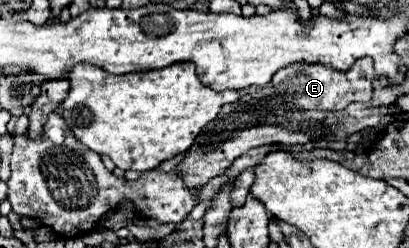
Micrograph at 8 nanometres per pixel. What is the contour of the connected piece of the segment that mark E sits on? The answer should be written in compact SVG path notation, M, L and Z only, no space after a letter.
M358 59L354 67L346 73L334 71L326 65L310 65L310 63L294 63L290 67L280 69L274 79L272 87L278 95L286 101L302 107L302 109L322 109L322 111L336 111L346 109L354 101L370 101L372 99L372 81L376 79L372 59Z

